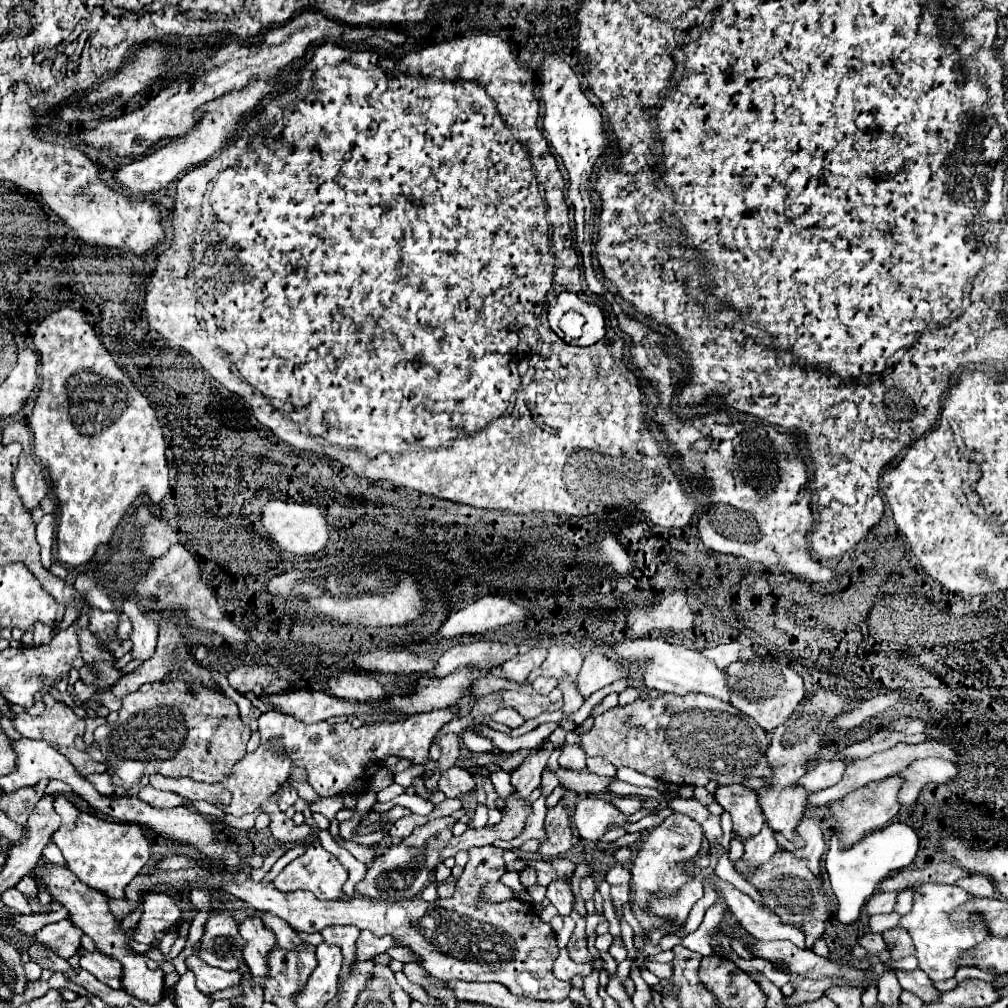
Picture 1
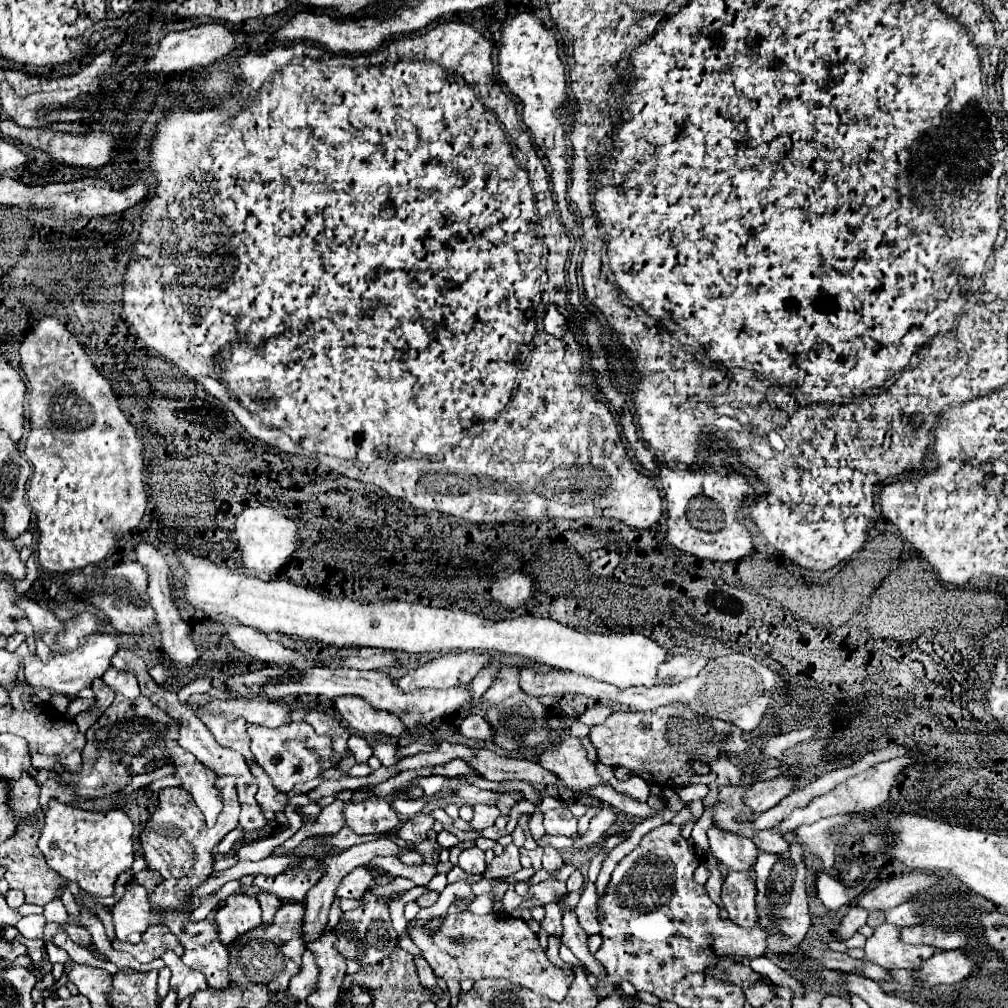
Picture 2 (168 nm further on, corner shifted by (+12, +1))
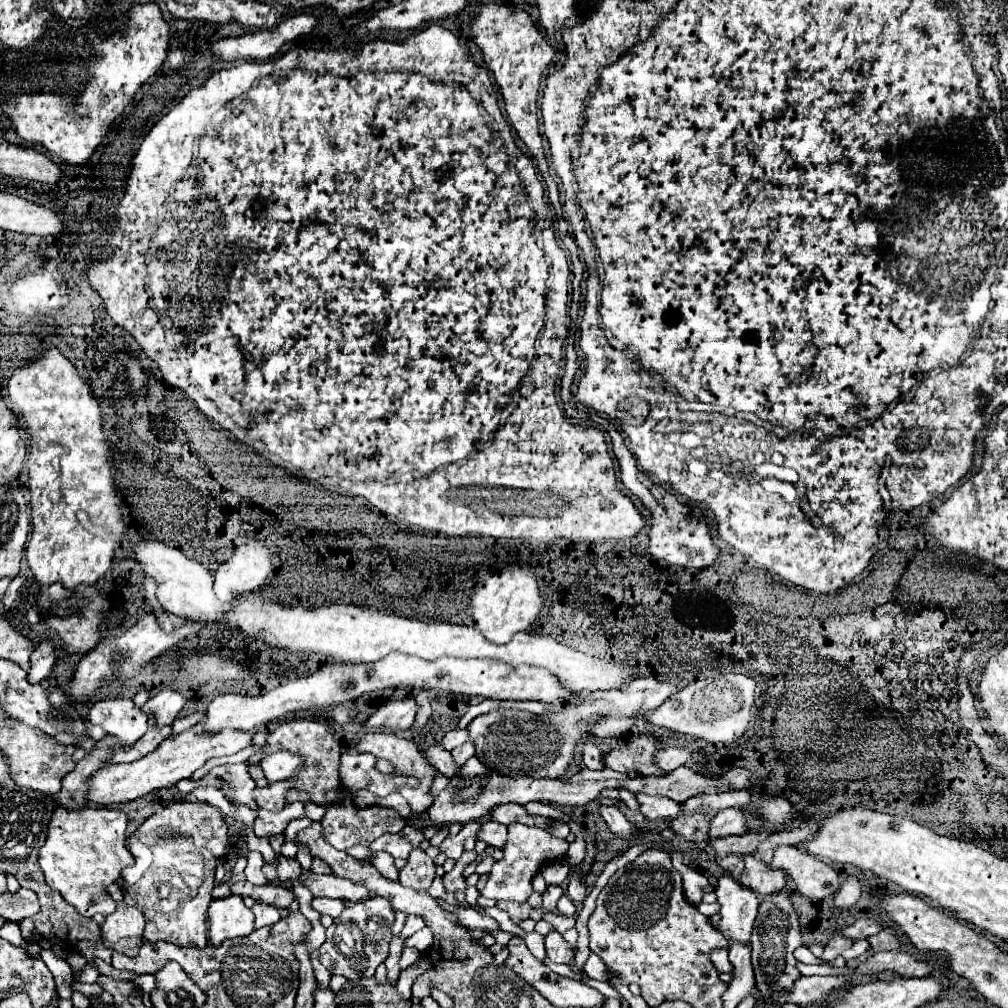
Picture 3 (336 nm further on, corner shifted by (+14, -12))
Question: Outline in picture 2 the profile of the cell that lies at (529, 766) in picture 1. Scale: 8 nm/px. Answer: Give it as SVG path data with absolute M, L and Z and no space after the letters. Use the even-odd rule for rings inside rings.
M476 804L474 814L476 816L470 820L470 826L472 826L472 830L478 832L478 830L492 826L494 820L500 816L500 810L494 804Z

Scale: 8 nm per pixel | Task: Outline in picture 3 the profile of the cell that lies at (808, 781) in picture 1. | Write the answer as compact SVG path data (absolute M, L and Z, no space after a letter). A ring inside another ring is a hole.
M738 807L722 809L714 815L710 823L710 837L726 837L726 835L744 835L748 831L746 811Z

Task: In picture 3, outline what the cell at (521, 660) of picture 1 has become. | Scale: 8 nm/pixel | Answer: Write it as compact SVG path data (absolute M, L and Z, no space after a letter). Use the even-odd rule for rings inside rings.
M640 677L626 685L626 689L614 689L608 693L590 693L584 703L572 705L558 713L544 713L544 715L528 715L522 711L510 709L496 709L486 715L478 715L470 725L470 739L476 745L476 757L490 765L496 773L504 773L508 777L522 777L530 775L534 779L556 779L564 775L568 763L572 761L574 749L582 737L618 737L626 733L634 721L636 713L654 709L662 705L678 687L668 681L660 681L656 677Z

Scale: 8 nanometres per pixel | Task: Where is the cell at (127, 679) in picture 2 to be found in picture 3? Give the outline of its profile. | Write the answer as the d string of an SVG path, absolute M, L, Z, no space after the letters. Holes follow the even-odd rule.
M108 697L92 705L88 719L100 725L106 733L132 745L148 731L148 717L128 697Z

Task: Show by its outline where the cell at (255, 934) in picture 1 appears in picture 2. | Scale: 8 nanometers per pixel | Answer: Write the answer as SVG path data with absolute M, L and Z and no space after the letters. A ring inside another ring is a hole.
M236 890L234 894L230 894L226 898L224 906L220 906L216 910L214 920L216 920L216 926L218 926L220 942L224 946L228 946L240 934L262 924L258 900L254 896L248 896L240 890Z

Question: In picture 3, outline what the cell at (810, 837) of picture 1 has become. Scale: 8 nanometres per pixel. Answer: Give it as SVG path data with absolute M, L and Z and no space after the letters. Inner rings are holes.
M778 891L772 895L762 895L760 897L760 907L758 907L758 917L754 921L754 931L752 931L752 967L754 967L754 977L756 977L756 987L758 991L764 993L764 997L772 995L774 991L780 991L784 987L790 987L800 971L796 969L796 957L794 951L802 947L802 933L800 933L800 921L798 913L794 911L792 897L788 891Z

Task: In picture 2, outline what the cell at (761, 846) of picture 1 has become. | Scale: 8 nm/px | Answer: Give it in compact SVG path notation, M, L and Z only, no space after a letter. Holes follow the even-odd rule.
M752 870L748 872L730 872L722 884L722 906L728 912L728 918L742 926L752 928L756 924L756 888L752 882Z

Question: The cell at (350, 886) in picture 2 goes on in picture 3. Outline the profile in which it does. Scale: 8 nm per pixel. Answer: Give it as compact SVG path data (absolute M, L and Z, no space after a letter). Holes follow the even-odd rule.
M314 899L312 907L320 913L320 915L330 915L330 917L338 917L348 903L344 899Z

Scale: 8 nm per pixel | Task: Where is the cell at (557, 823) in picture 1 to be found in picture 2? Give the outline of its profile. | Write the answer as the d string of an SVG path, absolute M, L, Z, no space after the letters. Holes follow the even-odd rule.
M544 848L542 866L544 866L544 870L546 870L546 872L554 874L556 870L560 870L560 868L564 866L564 860L562 860L562 856L560 856L560 852L558 852L558 850L554 850L554 848Z

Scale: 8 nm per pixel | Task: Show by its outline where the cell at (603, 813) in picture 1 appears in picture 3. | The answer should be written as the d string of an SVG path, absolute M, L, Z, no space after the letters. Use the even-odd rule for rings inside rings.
M512 823L508 827L508 841L502 847L502 851L504 851L504 857L502 857L502 861L498 861L492 867L490 879L488 879L486 887L482 889L482 895L490 897L490 899L496 899L496 901L500 901L500 899L526 901L530 897L530 893L532 893L530 881L540 871L542 859L544 857L562 859L566 855L566 851L568 851L568 841L560 839L560 837L554 837L552 833L548 833L544 829L538 829L538 827Z

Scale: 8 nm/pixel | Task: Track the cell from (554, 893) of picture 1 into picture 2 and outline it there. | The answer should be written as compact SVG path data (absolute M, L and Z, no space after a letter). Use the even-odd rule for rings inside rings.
M546 904L546 916L542 920L542 928L548 936L562 936L562 912L558 904Z

